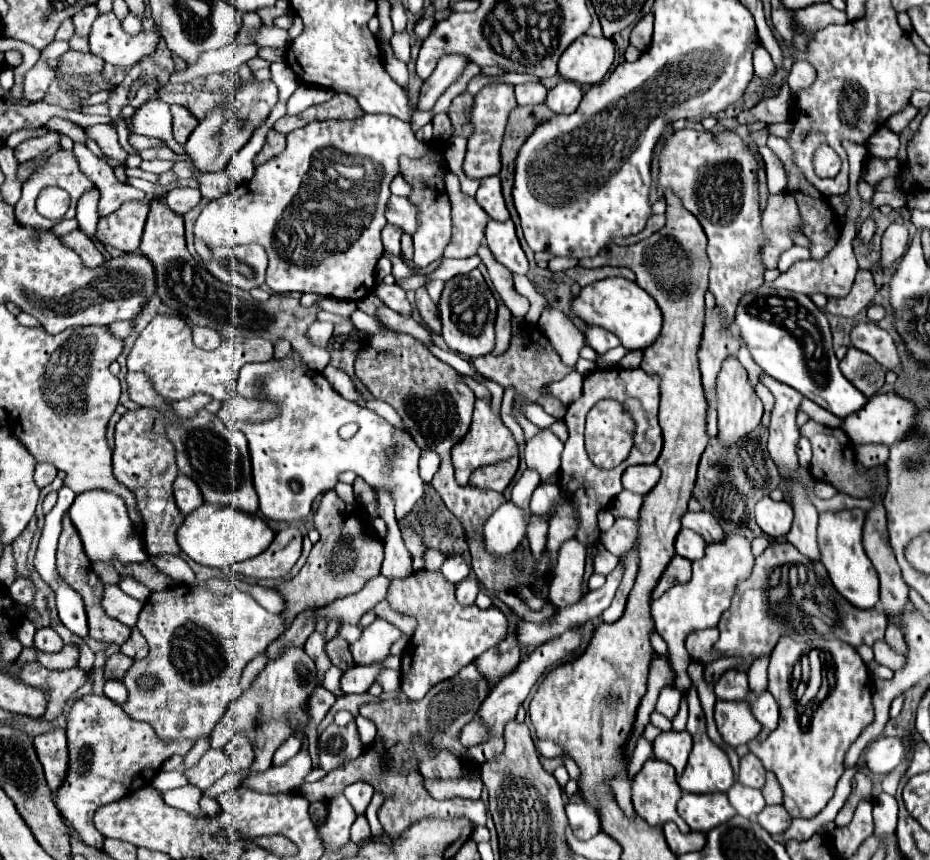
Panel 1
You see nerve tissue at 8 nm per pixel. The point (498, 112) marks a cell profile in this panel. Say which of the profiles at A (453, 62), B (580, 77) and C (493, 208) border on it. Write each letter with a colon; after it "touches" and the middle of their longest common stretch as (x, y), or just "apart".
A: apart
B: apart
C: touches (488, 176)

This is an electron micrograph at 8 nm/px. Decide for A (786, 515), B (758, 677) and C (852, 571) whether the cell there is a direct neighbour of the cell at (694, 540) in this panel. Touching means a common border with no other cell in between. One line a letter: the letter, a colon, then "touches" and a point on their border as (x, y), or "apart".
A: apart
B: apart
C: apart

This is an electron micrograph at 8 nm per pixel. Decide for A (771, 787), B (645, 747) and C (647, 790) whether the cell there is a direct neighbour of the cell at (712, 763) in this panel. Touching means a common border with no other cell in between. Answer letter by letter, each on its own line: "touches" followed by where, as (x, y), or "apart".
A: apart
B: apart
C: touches (679, 785)

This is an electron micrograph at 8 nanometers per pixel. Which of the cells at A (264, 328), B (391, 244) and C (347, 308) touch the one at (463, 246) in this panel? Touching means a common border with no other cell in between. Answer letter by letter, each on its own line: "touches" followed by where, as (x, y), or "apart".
A: apart
B: apart
C: apart

